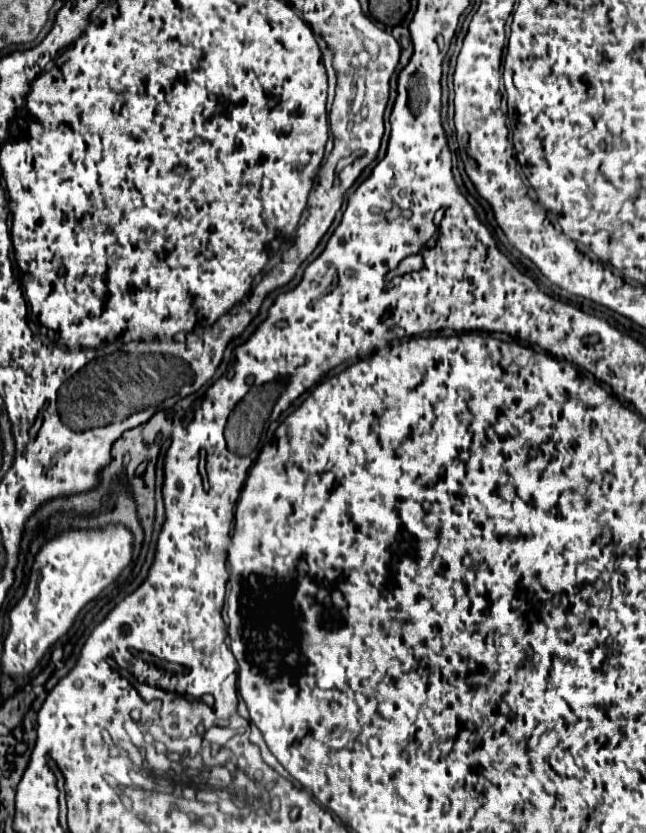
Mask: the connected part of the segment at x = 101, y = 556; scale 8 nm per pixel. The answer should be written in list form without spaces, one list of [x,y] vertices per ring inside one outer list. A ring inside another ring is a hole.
[[[113,524],[103,530],[91,530],[91,532],[63,532],[61,536],[57,536],[55,540],[51,540],[43,546],[39,556],[35,558],[35,566],[31,570],[31,580],[27,584],[27,592],[23,594],[23,598],[17,602],[17,606],[9,614],[11,630],[9,630],[9,636],[5,638],[3,656],[1,656],[3,672],[7,676],[15,678],[15,676],[29,674],[39,664],[43,654],[73,626],[73,620],[77,618],[79,610],[89,600],[95,600],[105,586],[115,582],[119,572],[131,562],[132,545],[131,532],[121,524]]]

